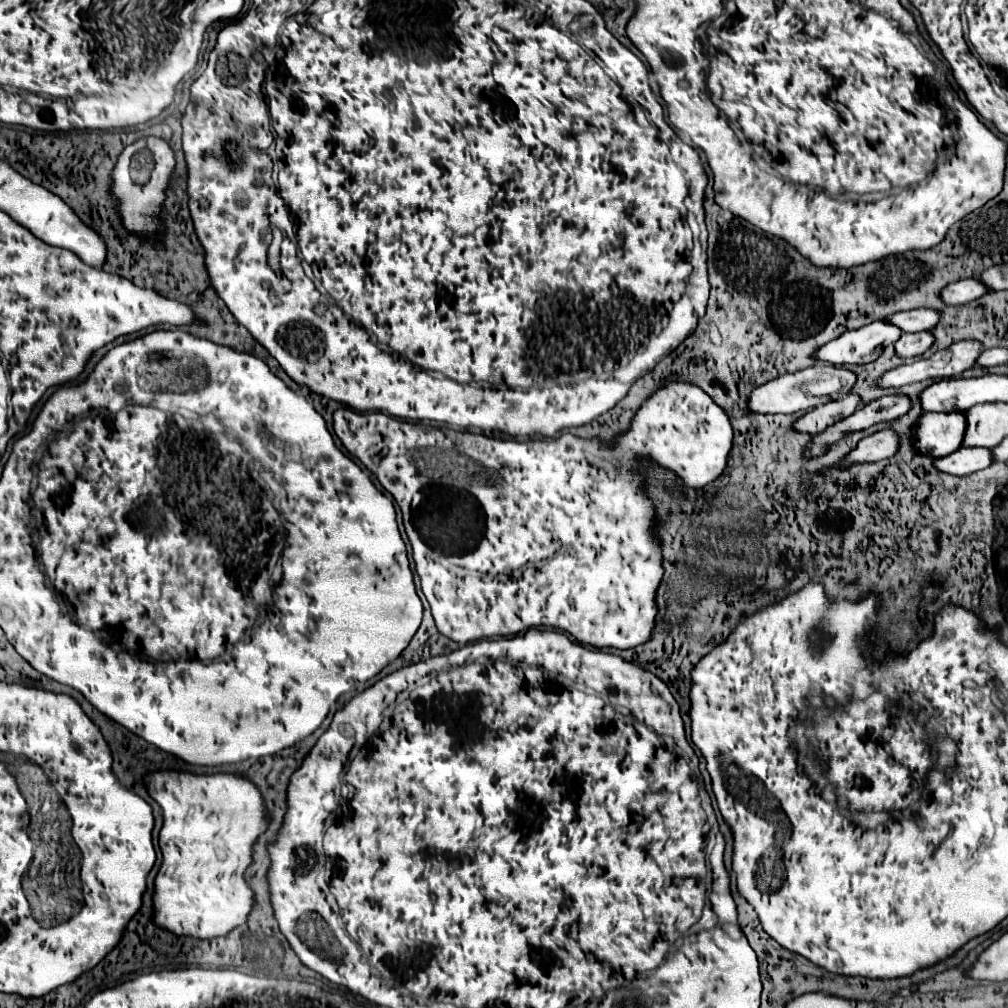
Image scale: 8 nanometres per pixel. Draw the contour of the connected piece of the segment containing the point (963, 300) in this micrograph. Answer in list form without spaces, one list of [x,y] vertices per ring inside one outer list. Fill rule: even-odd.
[[[966,278],[966,280],[958,280],[958,282],[952,282],[946,288],[942,288],[940,298],[944,304],[960,306],[960,304],[968,304],[968,302],[980,298],[986,292],[988,292],[986,286],[980,284],[976,278]]]

